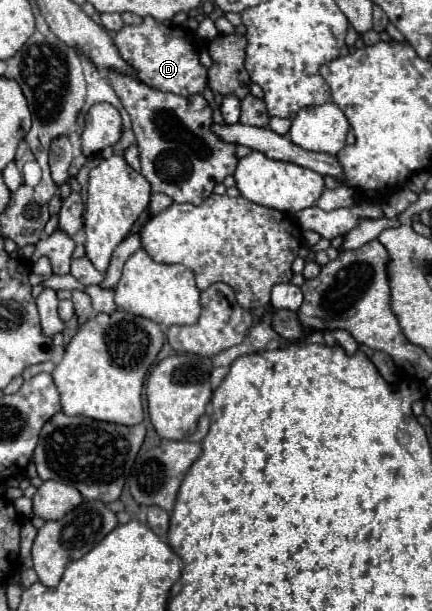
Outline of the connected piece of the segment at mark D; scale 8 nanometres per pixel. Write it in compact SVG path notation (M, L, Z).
M146 16L142 24L124 26L120 32L116 32L114 44L118 46L120 56L130 66L134 66L140 82L156 90L190 96L190 94L200 94L206 88L208 70L198 60L198 50L193 38L180 26L179 28L166 26Z

